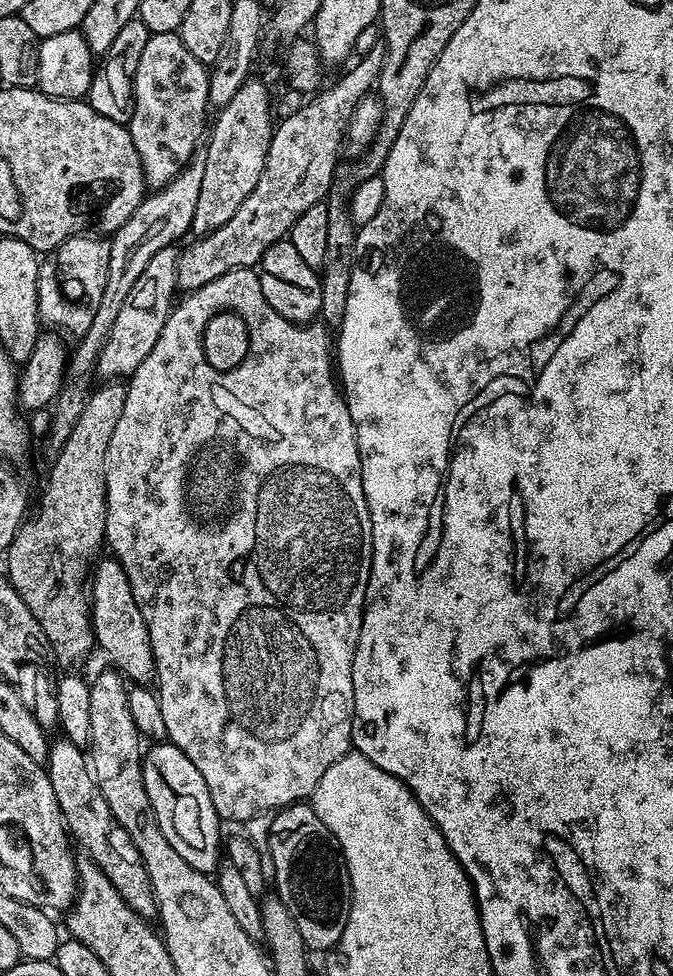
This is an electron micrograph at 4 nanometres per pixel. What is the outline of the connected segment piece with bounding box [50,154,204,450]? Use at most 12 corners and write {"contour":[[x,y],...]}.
{"contour":[[197,154],[111,233],[106,290],[67,359],[50,441],[58,450],[90,395],[118,310],[158,250],[189,235]]}

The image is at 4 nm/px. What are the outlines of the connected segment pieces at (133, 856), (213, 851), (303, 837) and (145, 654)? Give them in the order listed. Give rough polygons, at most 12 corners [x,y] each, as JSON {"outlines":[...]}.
{"outlines":[[[85,749],[46,761],[68,835],[126,906],[157,915],[146,866],[110,814]],[[171,742],[143,753],[166,842],[212,874],[222,821],[206,778]],[[311,803],[271,820],[274,894],[327,953],[352,905],[342,850]],[[114,558],[90,572],[96,648],[136,686],[156,667],[142,610]]]}

